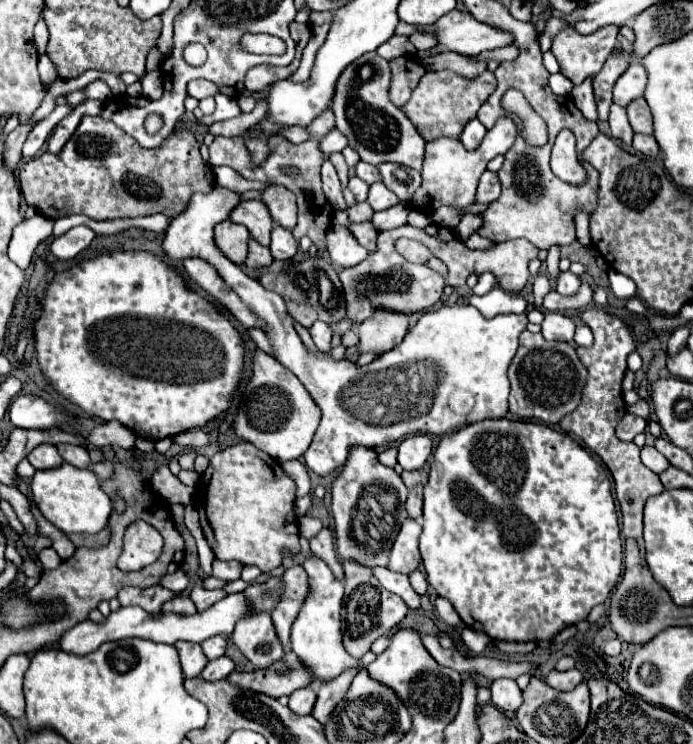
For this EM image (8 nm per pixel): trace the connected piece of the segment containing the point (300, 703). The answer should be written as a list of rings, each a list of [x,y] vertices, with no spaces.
[[[302,687],[300,691],[294,691],[290,695],[290,703],[288,707],[296,713],[296,715],[310,715],[312,707],[316,701],[316,691],[314,687]]]

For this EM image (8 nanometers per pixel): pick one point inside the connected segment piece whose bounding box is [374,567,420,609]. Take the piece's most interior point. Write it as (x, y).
(395, 583)

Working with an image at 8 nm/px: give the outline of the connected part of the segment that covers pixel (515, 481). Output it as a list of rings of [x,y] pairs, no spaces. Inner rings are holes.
[[[496,419],[496,421],[480,421],[470,427],[462,427],[460,431],[442,437],[428,473],[428,483],[424,485],[424,517],[422,517],[422,535],[420,535],[420,555],[426,569],[426,579],[432,589],[448,599],[466,627],[486,633],[494,641],[520,641],[520,643],[542,643],[552,641],[562,629],[584,621],[594,605],[604,603],[610,591],[614,589],[618,577],[622,575],[622,539],[616,517],[616,505],[612,497],[610,479],[606,469],[594,461],[574,439],[568,435],[550,429],[548,425],[534,421],[512,421],[512,419]]]

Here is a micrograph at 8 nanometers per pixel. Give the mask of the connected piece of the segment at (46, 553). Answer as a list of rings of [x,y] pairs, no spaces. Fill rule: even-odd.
[[[52,547],[42,549],[40,555],[38,555],[38,561],[40,561],[42,569],[54,569],[54,567],[58,567],[62,563],[62,559],[58,557],[58,553]]]

